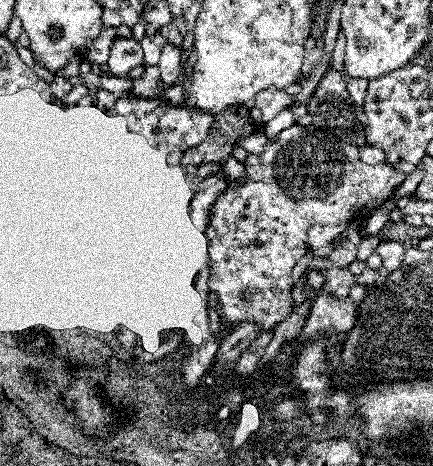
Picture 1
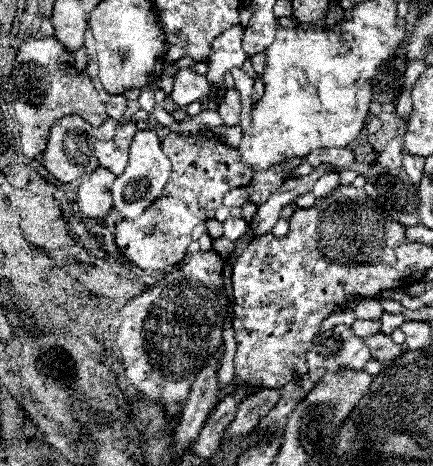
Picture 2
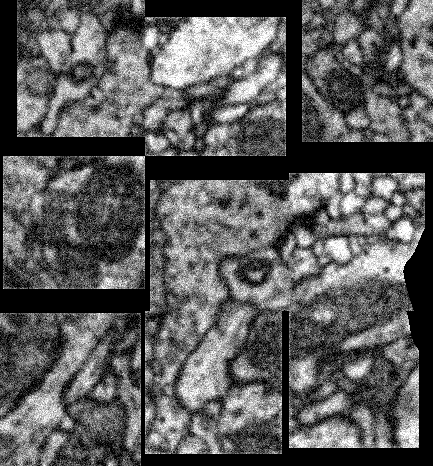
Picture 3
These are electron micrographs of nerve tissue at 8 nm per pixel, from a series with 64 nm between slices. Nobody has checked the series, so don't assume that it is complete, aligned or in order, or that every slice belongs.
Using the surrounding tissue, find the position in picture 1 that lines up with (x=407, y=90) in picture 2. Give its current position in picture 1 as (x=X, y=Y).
(x=339, y=18)

